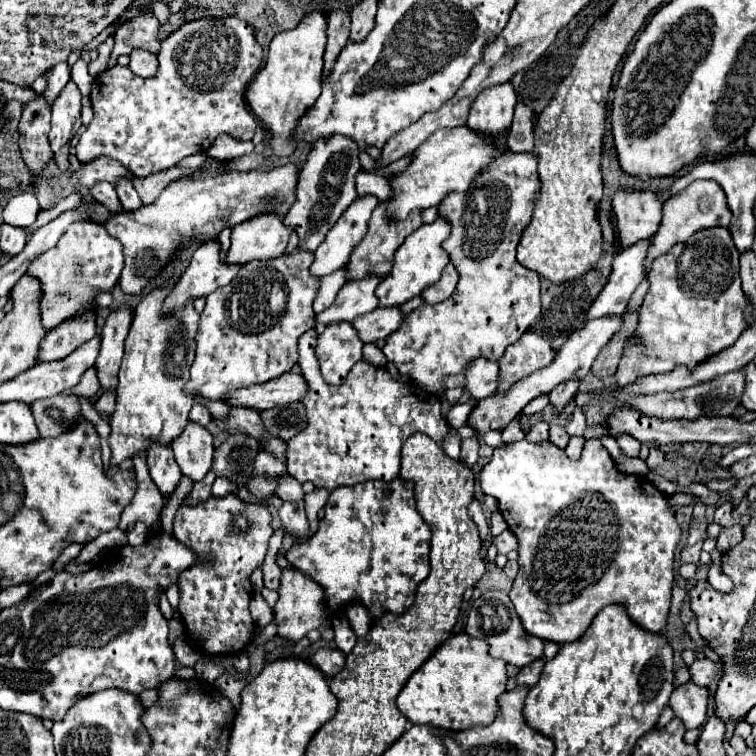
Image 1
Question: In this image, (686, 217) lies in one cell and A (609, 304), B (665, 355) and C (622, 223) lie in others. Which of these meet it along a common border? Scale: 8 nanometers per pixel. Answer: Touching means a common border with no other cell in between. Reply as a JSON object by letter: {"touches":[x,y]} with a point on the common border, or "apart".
{"A":{"touches":[645,257]},"B":{"touches":[683,241]},"C":{"touches":[659,221]}}

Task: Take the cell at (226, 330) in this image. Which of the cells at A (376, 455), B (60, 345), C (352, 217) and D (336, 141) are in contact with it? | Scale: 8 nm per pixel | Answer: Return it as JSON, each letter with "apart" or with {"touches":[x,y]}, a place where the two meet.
{"A":{"touches":[298,342]},"B":"apart","C":{"touches":[309,267]},"D":{"touches":[305,249]}}

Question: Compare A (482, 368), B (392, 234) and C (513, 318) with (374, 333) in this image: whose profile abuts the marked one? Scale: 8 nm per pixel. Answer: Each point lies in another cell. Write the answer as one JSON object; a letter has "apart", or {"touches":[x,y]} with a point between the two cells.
{"A":"apart","B":"apart","C":{"touches":[395,329]}}

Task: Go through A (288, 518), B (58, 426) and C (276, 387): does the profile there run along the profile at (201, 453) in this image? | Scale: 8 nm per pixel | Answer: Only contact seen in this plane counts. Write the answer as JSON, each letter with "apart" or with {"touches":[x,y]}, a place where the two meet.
{"A":"apart","B":"apart","C":"apart"}

